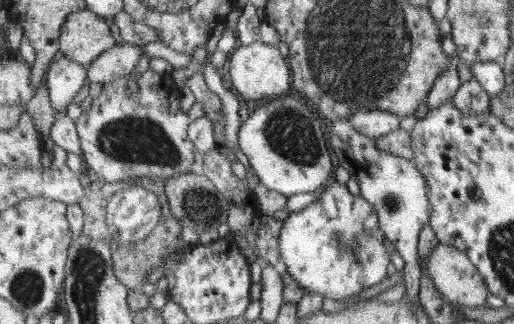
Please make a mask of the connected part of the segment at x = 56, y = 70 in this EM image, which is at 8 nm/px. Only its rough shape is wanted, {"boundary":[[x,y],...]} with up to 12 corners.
{"boundary":[[62,57],[44,81],[52,107],[66,107],[86,85],[89,68]]}

